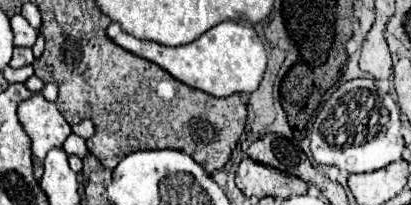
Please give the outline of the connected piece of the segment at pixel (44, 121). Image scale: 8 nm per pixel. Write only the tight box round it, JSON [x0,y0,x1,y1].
[17,94,71,178]

